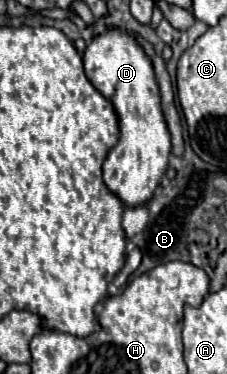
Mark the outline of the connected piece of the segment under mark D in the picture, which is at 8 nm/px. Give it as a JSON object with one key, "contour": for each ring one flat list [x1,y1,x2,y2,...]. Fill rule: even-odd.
{"contour":[[108,28,104,34,98,34,92,38,92,42,84,50,84,70,92,86,108,100,112,100,118,120,120,120,120,140,118,144,108,152,102,172,104,172,104,184,126,204,126,206,138,206,146,204,156,186,160,184,168,158,170,158,170,132,166,128,162,108,160,108,160,92,158,92,158,82,154,76,154,66,140,42,130,36,122,28]]}

